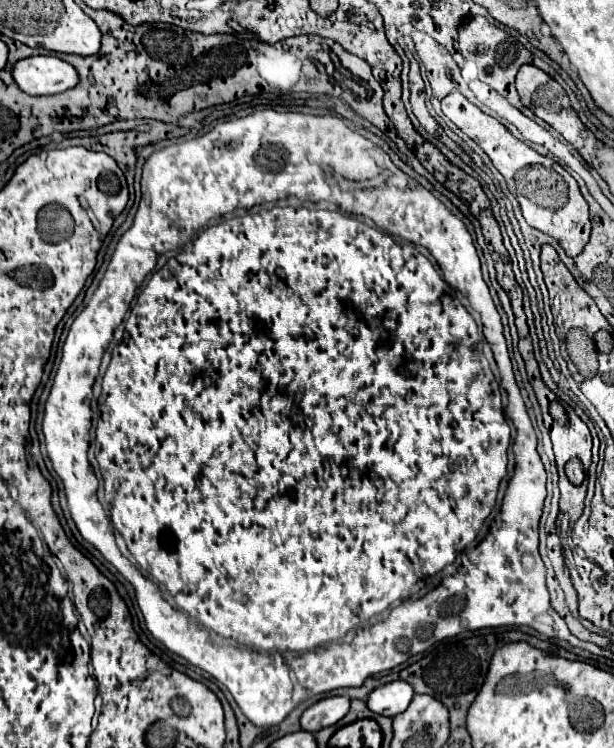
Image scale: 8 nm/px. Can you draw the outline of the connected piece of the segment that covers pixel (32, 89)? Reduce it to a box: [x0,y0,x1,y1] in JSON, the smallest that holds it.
[13,57,79,95]

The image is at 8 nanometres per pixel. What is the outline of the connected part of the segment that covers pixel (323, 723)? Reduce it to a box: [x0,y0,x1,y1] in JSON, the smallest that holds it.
[301,697,349,727]

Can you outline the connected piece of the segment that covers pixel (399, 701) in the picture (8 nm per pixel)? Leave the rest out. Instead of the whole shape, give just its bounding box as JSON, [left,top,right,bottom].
[365,681,413,717]

